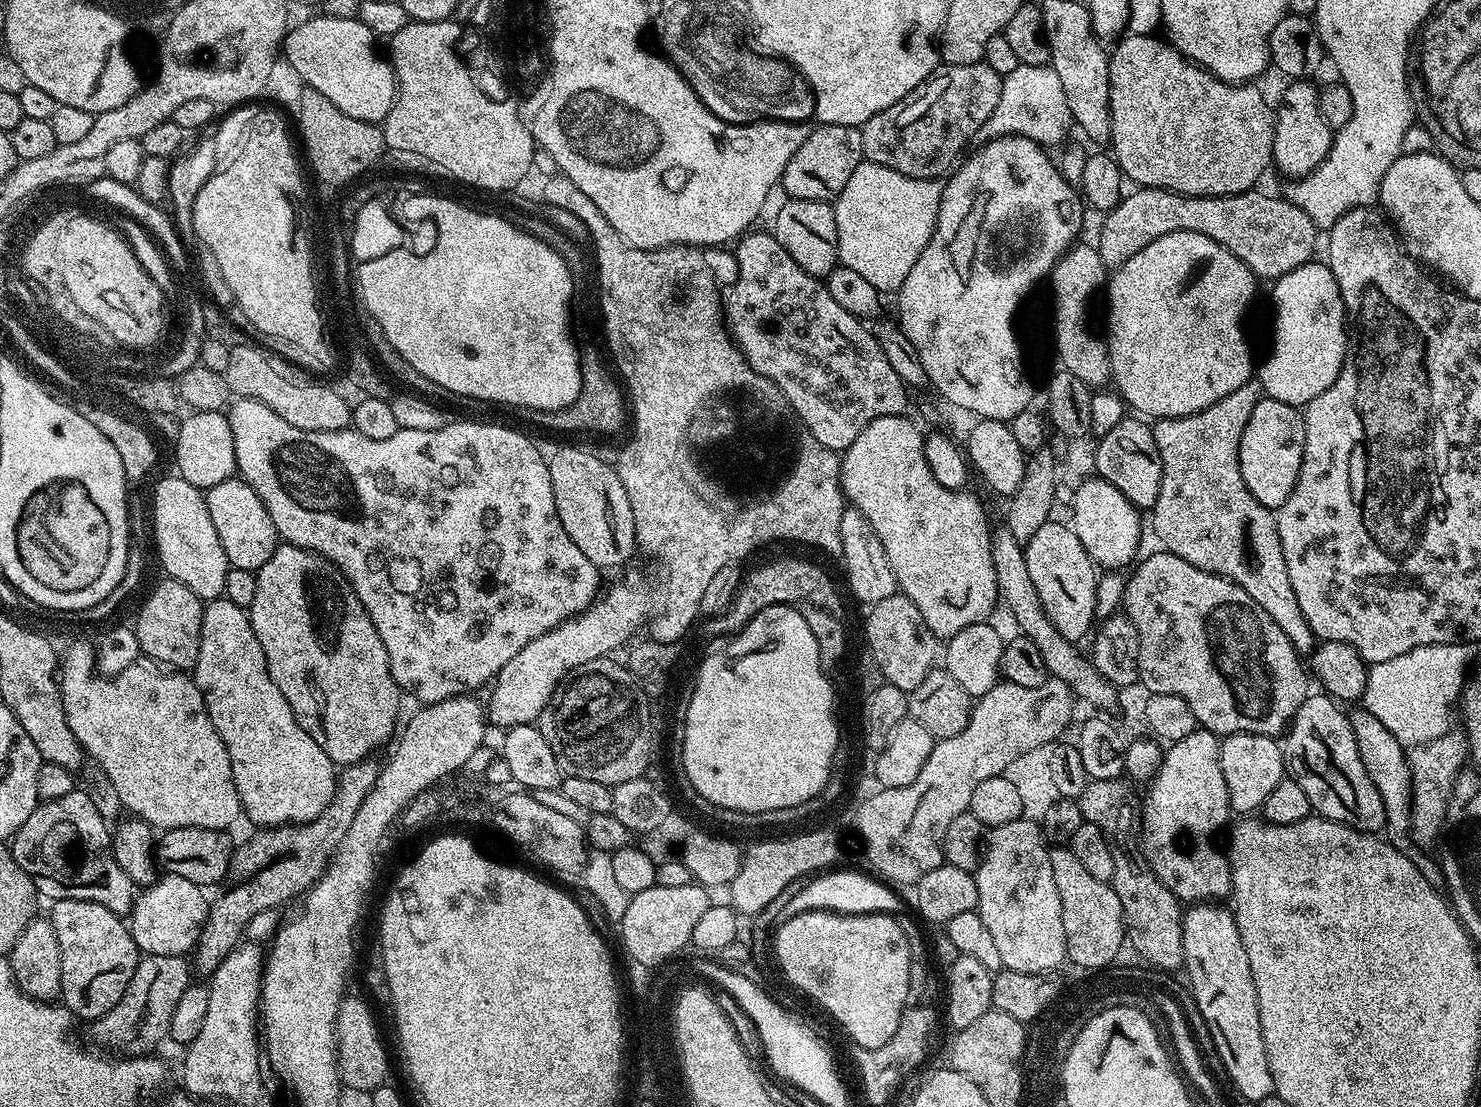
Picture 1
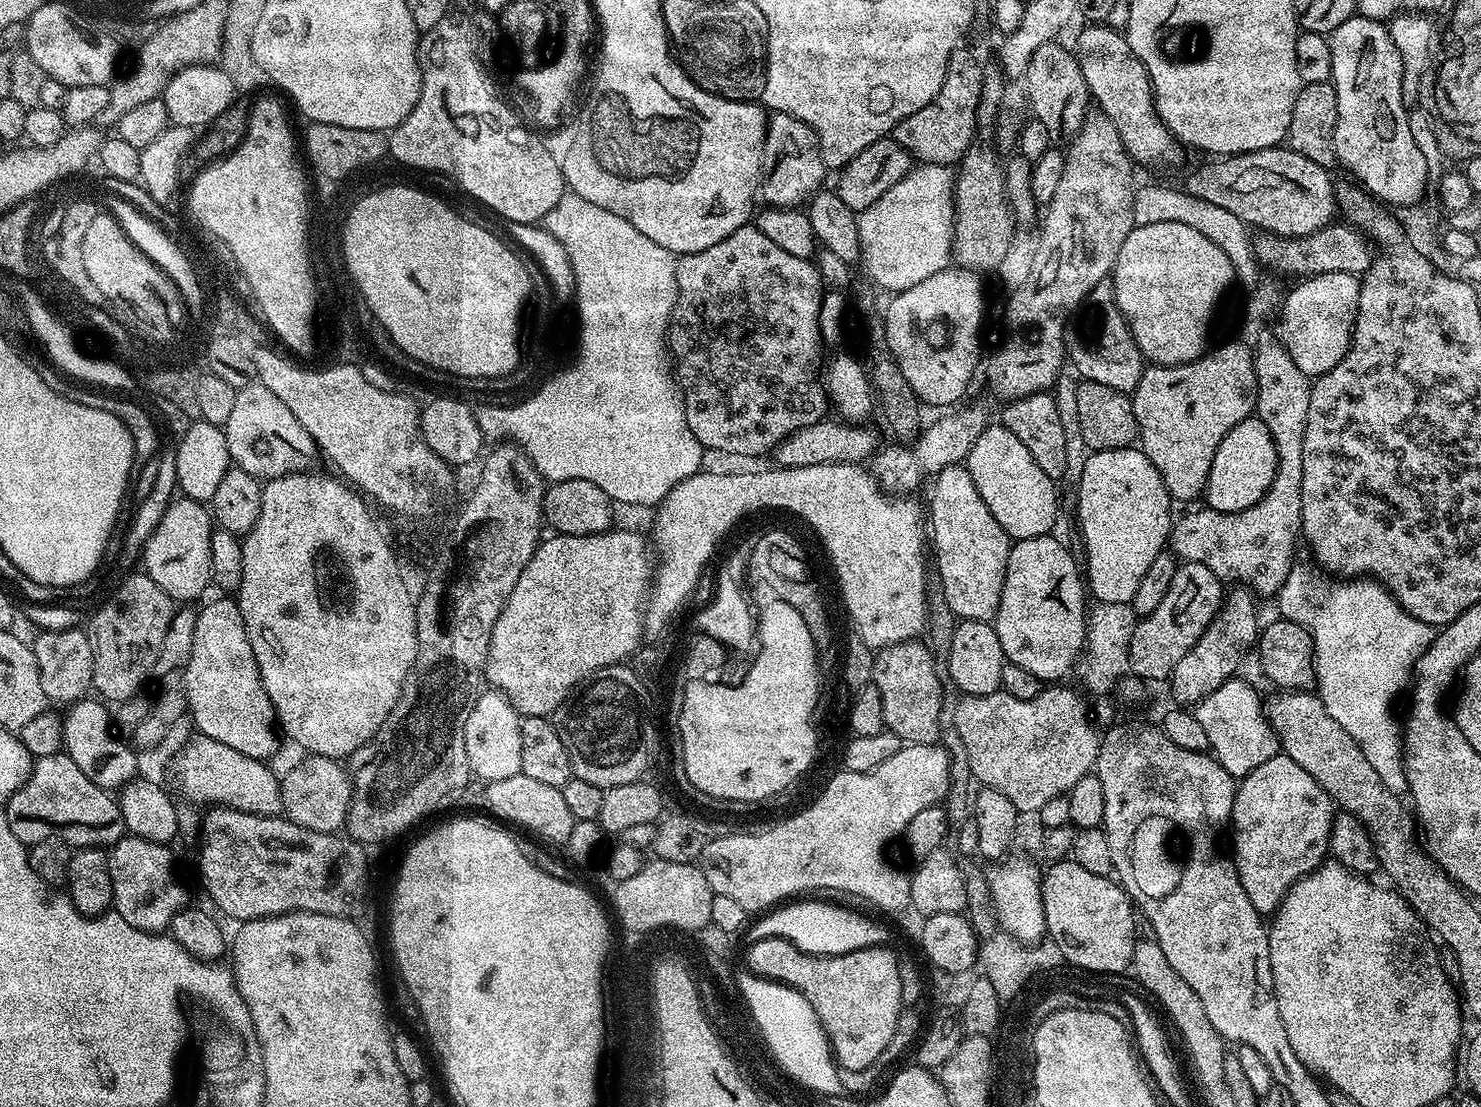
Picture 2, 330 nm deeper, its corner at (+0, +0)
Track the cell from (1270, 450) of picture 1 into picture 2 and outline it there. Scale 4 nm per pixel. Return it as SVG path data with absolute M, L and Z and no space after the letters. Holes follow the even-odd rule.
M1256 414L1247 416L1216 447L1214 462L1204 487L1203 499L1207 507L1219 512L1241 512L1253 508L1270 490L1277 466L1278 454L1270 430Z

